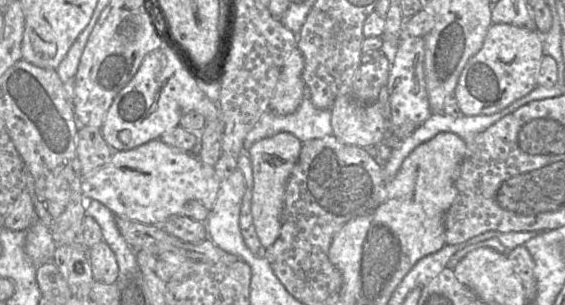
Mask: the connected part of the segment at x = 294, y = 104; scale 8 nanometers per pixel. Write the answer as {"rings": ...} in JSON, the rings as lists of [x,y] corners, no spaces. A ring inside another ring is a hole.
{"rings":[[[296,47],[284,62],[274,95],[270,101],[270,111],[279,116],[294,113],[300,106],[305,83],[303,80],[304,57]]]}

